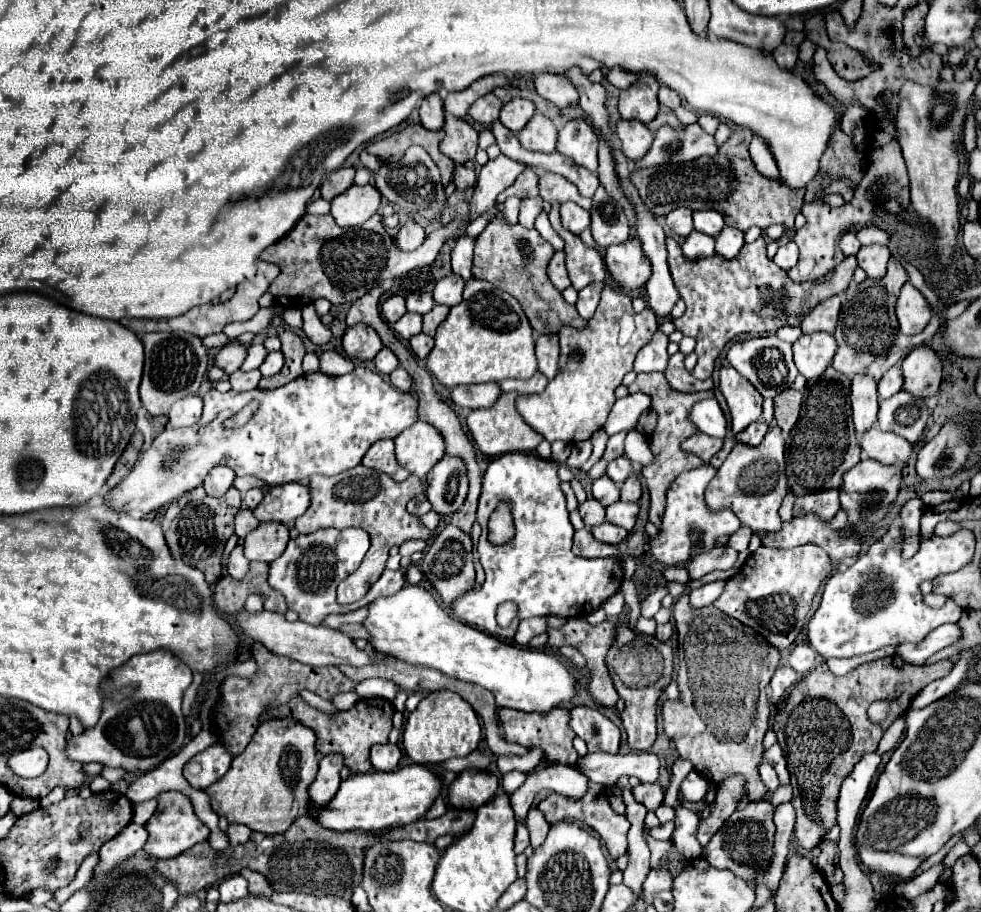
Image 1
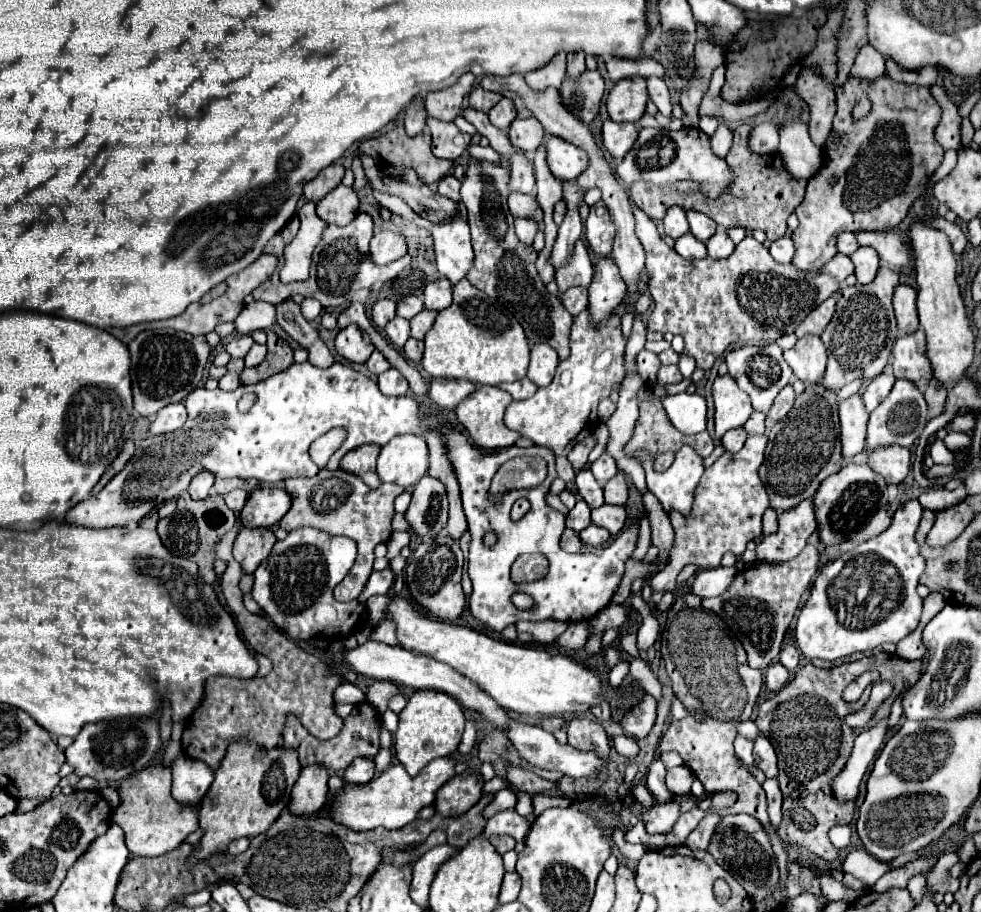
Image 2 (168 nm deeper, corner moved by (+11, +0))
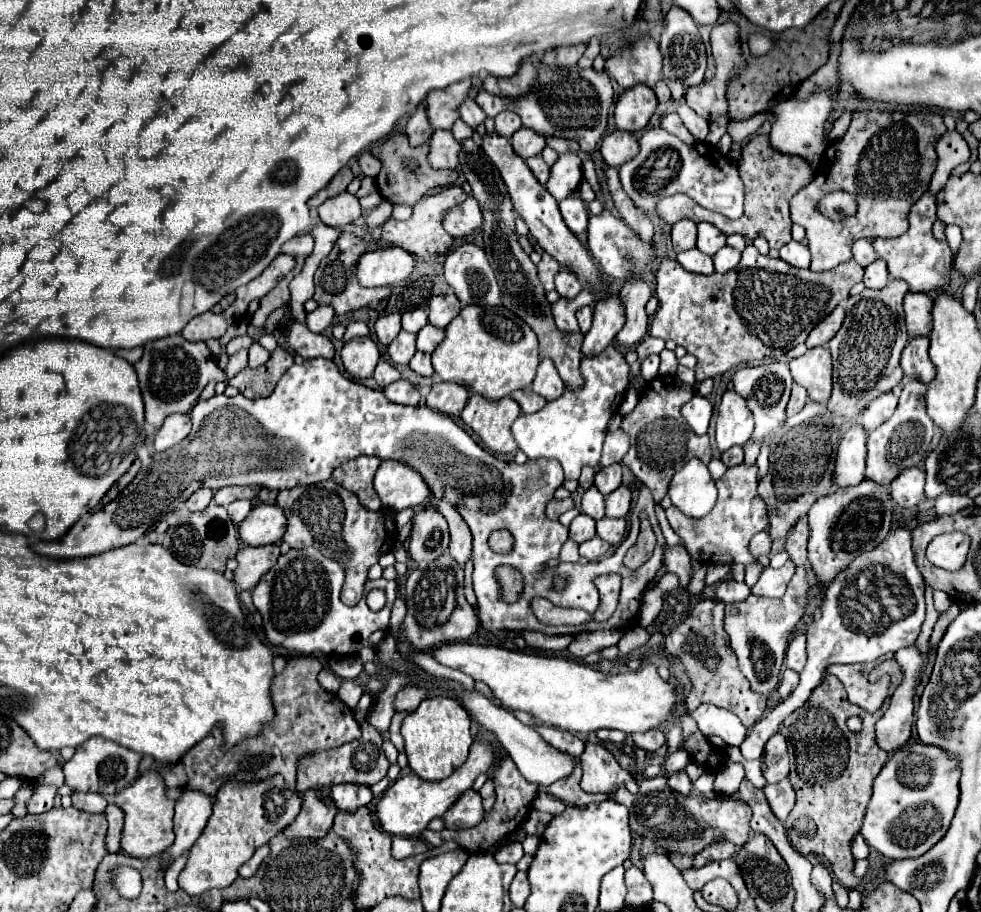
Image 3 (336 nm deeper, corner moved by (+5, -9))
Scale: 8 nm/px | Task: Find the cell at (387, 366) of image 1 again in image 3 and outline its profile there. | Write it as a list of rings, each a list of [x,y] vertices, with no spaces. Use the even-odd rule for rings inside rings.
[[[380,361],[380,363],[376,365],[374,379],[376,379],[376,383],[378,383],[380,387],[384,387],[384,385],[390,385],[390,383],[394,383],[396,379],[400,379],[400,373],[398,373],[398,369],[396,369],[394,365],[390,365],[390,363],[386,363],[386,361]]]

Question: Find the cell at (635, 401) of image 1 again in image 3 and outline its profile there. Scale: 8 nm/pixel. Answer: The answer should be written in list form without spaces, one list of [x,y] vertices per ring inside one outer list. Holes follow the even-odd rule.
[[[694,395],[684,407],[682,407],[682,417],[686,423],[692,427],[696,435],[704,435],[708,431],[708,423],[712,417],[712,405],[706,397]]]

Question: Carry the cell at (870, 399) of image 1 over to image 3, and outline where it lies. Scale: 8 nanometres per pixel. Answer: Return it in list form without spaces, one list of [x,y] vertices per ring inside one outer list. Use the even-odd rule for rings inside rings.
[[[852,423],[838,447],[836,457],[836,479],[834,487],[852,487],[864,479],[864,455],[866,455],[868,431],[860,423]]]

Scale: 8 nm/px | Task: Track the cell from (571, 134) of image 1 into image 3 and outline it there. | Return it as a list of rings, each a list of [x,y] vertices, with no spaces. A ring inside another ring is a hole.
[[[564,153],[552,165],[546,189],[552,193],[552,197],[556,201],[562,201],[572,191],[576,191],[580,181],[582,181],[582,163],[580,163],[580,157],[574,155],[574,153]]]

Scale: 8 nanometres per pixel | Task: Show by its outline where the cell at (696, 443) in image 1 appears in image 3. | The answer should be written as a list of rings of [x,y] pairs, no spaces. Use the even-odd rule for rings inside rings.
[[[660,375],[650,381],[640,393],[636,409],[622,419],[622,429],[630,435],[630,451],[622,463],[634,473],[634,477],[652,491],[656,503],[660,503],[668,491],[672,475],[692,457],[710,463],[712,451],[708,435],[692,435],[692,429],[680,417],[680,407],[694,397],[694,387],[682,383],[676,375]]]

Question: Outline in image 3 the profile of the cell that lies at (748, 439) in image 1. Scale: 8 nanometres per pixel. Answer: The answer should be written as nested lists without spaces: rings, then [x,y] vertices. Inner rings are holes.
[[[740,445],[736,447],[730,447],[728,451],[722,453],[722,461],[728,465],[728,467],[734,467],[734,465],[740,465],[744,461],[744,451]]]

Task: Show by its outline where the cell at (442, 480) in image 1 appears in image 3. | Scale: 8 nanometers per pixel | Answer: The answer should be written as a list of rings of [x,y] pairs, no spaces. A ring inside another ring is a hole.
[[[424,507],[412,517],[412,535],[408,543],[410,559],[430,563],[448,547],[448,523],[436,507]]]

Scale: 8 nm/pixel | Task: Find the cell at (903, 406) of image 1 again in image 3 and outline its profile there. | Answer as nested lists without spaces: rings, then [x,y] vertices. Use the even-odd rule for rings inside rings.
[[[908,381],[902,389],[894,415],[876,427],[868,435],[868,457],[866,457],[866,479],[888,487],[892,479],[904,469],[920,465],[928,453],[930,439],[934,435],[934,421],[926,413],[926,385],[920,381]]]

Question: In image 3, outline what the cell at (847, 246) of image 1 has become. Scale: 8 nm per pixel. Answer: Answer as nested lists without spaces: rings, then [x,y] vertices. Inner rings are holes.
[[[860,239],[852,245],[852,259],[858,261],[862,267],[868,267],[876,259],[876,251],[872,249],[872,243],[866,239]]]

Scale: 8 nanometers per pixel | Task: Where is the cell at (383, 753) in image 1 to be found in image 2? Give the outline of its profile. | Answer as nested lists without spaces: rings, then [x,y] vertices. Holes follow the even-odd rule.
[[[356,758],[344,770],[344,782],[348,784],[366,784],[374,778],[374,762],[368,758]]]

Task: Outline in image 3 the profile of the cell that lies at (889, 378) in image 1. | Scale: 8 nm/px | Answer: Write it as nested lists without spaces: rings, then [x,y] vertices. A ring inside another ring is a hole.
[[[892,391],[878,395],[878,397],[864,409],[864,413],[862,413],[862,417],[860,417],[864,429],[866,429],[866,431],[876,429],[880,423],[884,423],[888,417],[892,417],[896,405],[898,405],[898,397],[896,397]]]

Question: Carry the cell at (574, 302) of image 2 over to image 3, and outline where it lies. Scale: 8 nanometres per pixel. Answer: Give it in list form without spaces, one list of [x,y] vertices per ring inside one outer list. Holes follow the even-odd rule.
[[[582,307],[582,309],[578,309],[578,311],[576,311],[576,319],[578,319],[580,331],[582,331],[582,333],[588,333],[590,323],[592,323],[592,307]]]

